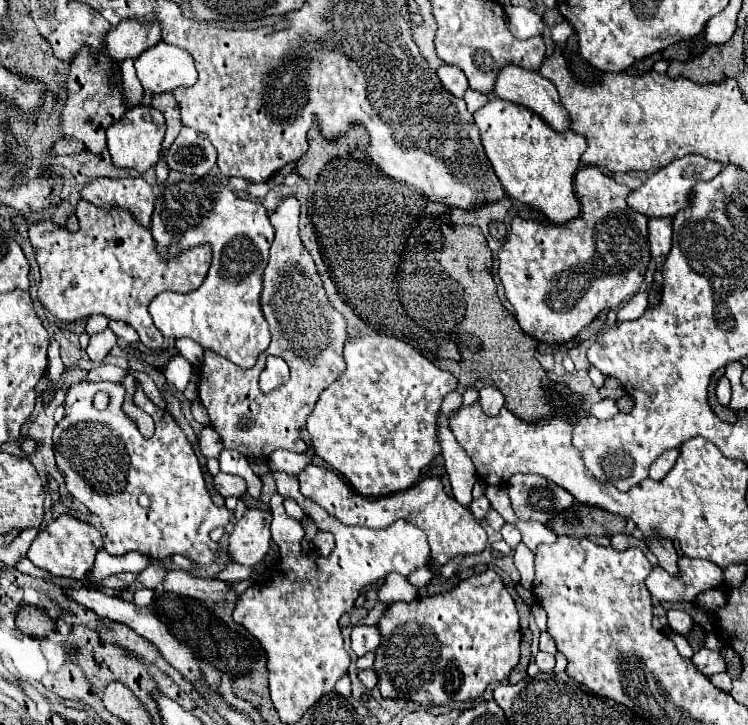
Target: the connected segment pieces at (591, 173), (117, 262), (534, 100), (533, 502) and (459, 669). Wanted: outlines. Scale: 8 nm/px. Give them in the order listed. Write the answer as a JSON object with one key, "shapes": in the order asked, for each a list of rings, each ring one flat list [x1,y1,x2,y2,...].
{"shapes":[[[589,166,577,172,575,194,581,204,577,218,567,224,541,224,515,216,511,236,499,250,499,278,505,286,507,300,515,308,515,318,529,336,545,344,565,344,573,340,601,310,617,308,629,300,641,288,651,260,647,240,649,218,627,206,631,188,617,184,599,168]],[[79,202,77,206,77,218,79,218,79,232,69,234,65,228,57,226,55,222,35,222,29,226,29,240,37,256,37,264,41,270,41,284,39,284,39,300,41,304,59,320,63,322,75,322,79,318,89,318,93,314,103,314,109,320,121,320,131,324,141,342,147,348,161,348,161,332,153,326,153,320,147,314,149,302,161,294,161,292,193,292,197,290,209,270,211,264,211,246,195,246,183,250,175,258,161,258,157,254,157,246,153,240,153,234,149,228,139,226,131,214,123,214,119,208,107,208,99,210,97,206,91,206,89,202]],[[505,66,499,76,497,76,497,82,495,82,495,88,491,90,491,96,493,98,503,98,503,100,509,100,509,102,515,102,515,104,521,104,533,112,537,112,551,128,555,130,567,130,569,128,569,114,567,110,559,104,559,96,555,94,555,86,553,82,549,82,547,78,543,78,539,72,533,72,533,70,525,70,521,66]],[[515,474,507,482,507,488,519,520,547,524,559,510,567,510,573,504,573,496,567,490,535,474]],[[493,570,461,580,451,592,445,594,415,598,413,602,393,602,377,626,385,642,381,642,375,650,373,670,379,676,377,686,383,698,407,698,421,704,475,700,491,682,507,680,509,672,519,662,519,616,511,594]]]}

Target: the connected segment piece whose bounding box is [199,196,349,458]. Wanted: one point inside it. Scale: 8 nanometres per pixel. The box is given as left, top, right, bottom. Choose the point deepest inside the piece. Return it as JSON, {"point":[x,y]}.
{"point":[307,331]}

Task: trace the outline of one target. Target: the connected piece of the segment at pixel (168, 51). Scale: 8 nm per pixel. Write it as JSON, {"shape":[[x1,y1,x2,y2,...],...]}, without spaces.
{"shape":[[163,40,135,58,135,68,145,92,151,94,173,92,179,86,193,86,197,80,191,54]]}

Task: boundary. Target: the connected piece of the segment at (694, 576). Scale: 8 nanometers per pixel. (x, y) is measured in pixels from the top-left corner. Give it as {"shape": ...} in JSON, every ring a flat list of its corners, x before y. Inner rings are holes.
{"shape":[[687,558,679,560,679,578,671,578,661,566,655,566,649,578,645,580,649,594,657,602,677,602,693,598,709,588,717,588,723,582,723,570,715,566,711,560,701,558]]}

